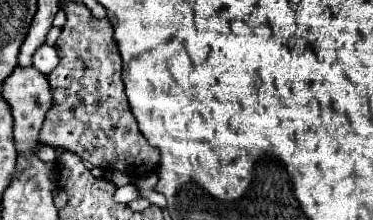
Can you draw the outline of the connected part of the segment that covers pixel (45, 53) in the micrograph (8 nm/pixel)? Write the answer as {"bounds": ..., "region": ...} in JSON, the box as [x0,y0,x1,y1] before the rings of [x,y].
{"bounds":[33,44,59,74],"region":[[[43,44],[39,48],[39,52],[35,52],[35,56],[33,56],[33,66],[43,74],[53,72],[57,68],[57,64],[59,64],[59,56],[57,56],[57,50],[53,46]]]}

